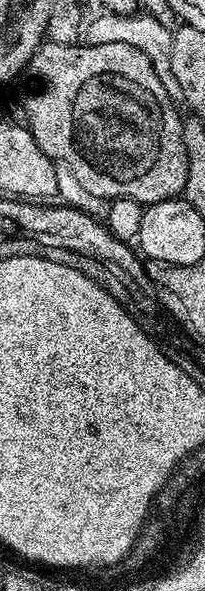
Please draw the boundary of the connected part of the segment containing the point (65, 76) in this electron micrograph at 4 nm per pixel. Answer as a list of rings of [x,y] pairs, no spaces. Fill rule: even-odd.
[[[45,42],[27,64],[25,76],[32,80],[28,100],[23,104],[25,126],[43,153],[56,164],[69,166],[85,190],[110,201],[133,198],[144,206],[183,196],[187,181],[184,117],[175,109],[178,108],[176,101],[165,94],[165,86],[161,86],[153,62],[149,62],[137,46],[125,46],[125,42],[99,45]]]

